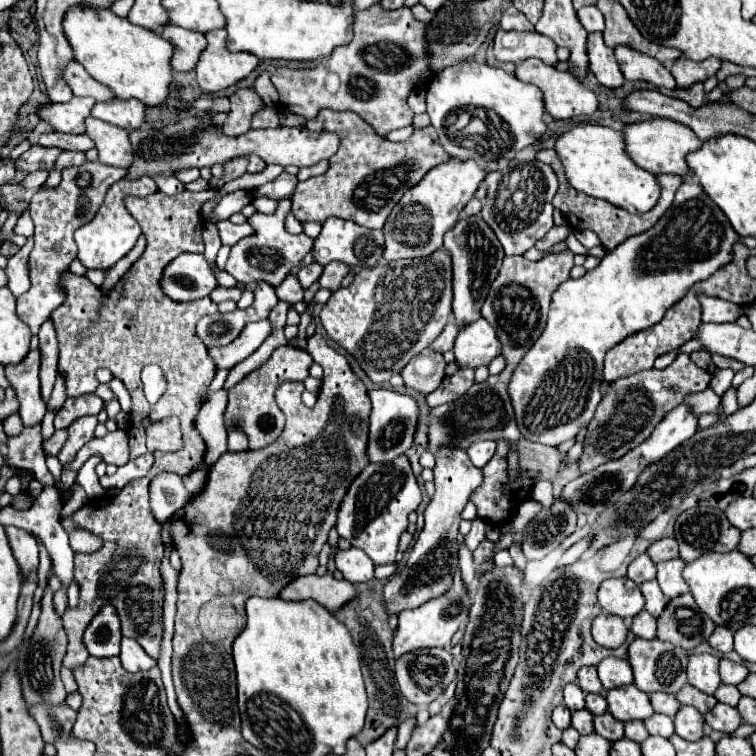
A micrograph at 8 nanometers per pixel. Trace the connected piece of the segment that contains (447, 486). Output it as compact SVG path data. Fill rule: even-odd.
M449 445L435 453L435 495L425 509L425 527L419 533L405 567L393 575L383 587L383 605L389 615L399 615L403 609L417 609L425 601L439 597L451 585L451 571L459 567L457 561L457 537L461 511L469 501L469 495L481 485L481 469L477 469L463 449Z

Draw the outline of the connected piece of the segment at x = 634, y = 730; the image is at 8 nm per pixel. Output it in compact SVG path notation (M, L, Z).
M627 721L625 723L625 737L633 739L635 743L641 743L641 741L645 741L649 737L649 733L647 733L643 721Z

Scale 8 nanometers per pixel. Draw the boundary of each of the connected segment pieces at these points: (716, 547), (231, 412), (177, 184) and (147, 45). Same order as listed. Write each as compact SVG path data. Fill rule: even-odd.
M713 507L689 509L675 523L675 539L683 561L693 561L707 551L733 551L739 537L741 531L727 521L723 511Z
M277 347L273 351L273 355L269 357L269 361L249 373L243 381L239 381L233 389L231 389L231 397L229 397L229 405L225 411L225 427L229 427L231 423L241 427L249 439L249 449L261 449L267 447L269 443L273 443L285 425L285 415L281 413L281 409L275 403L275 389L277 385L281 385L281 381L305 381L305 377L309 375L309 367L311 367L313 359L307 351L301 349L293 349L293 347Z
M157 175L155 177L155 183L157 183L159 191L163 191L167 195L175 195L175 193L181 193L185 189L185 185L179 179L175 179L173 175L165 175L165 177L163 175Z
M81 5L69 9L63 29L73 47L75 61L81 63L91 77L97 77L97 81L113 89L115 97L139 99L151 107L165 105L173 83L173 49L159 33L131 25L109 9L81 9Z

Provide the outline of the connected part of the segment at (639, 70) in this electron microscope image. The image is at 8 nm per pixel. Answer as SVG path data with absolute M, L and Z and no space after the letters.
M617 47L615 49L619 67L625 75L627 81L645 81L655 87L665 87L665 89L675 89L675 79L673 75L653 57L633 51L631 47Z

